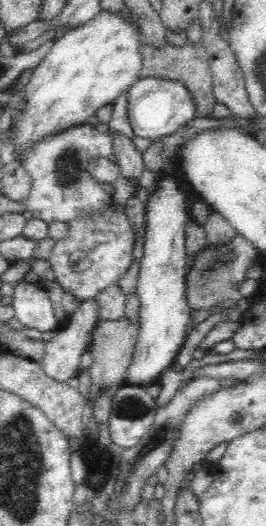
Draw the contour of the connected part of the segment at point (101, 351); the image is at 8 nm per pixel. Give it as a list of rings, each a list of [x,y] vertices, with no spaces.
[[[125,316],[121,321],[100,321],[91,337],[91,344],[87,353],[91,355],[91,364],[86,373],[90,380],[90,387],[86,390],[86,404],[93,408],[95,400],[111,386],[123,385],[126,381],[127,370],[131,365],[134,348],[139,334],[139,322],[127,323]]]

